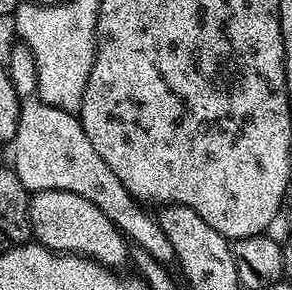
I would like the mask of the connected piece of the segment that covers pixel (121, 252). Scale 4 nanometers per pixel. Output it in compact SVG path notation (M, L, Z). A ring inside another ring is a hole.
M68 190L34 192L29 198L29 217L33 227L32 239L53 252L87 256L114 270L130 259L130 245L115 222L111 222L95 202L87 202L87 198L79 198L79 194L71 194Z

